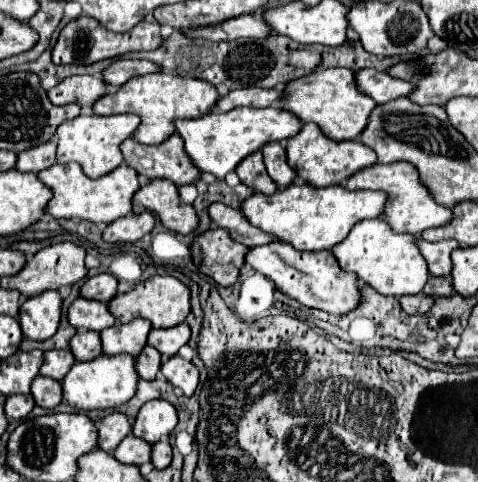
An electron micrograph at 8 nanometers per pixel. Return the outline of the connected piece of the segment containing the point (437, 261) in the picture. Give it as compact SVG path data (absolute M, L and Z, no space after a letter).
M418 240L422 256L428 260L428 270L432 276L448 276L452 272L452 260L450 254L460 244L456 240L444 240L444 242L426 242Z

